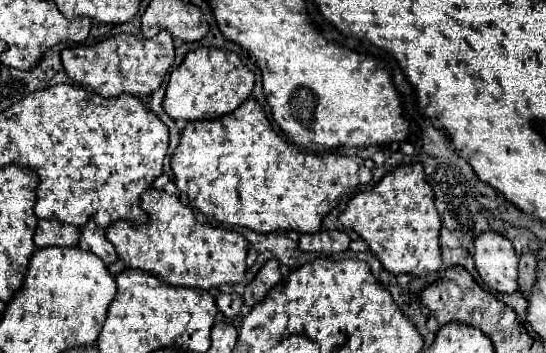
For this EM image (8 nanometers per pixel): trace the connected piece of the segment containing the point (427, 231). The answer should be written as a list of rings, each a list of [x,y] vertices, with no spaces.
[[[399,165],[387,173],[373,189],[359,191],[341,213],[339,221],[361,235],[389,273],[425,275],[441,269],[439,229],[441,217],[433,205],[433,193],[425,181],[423,165]]]

